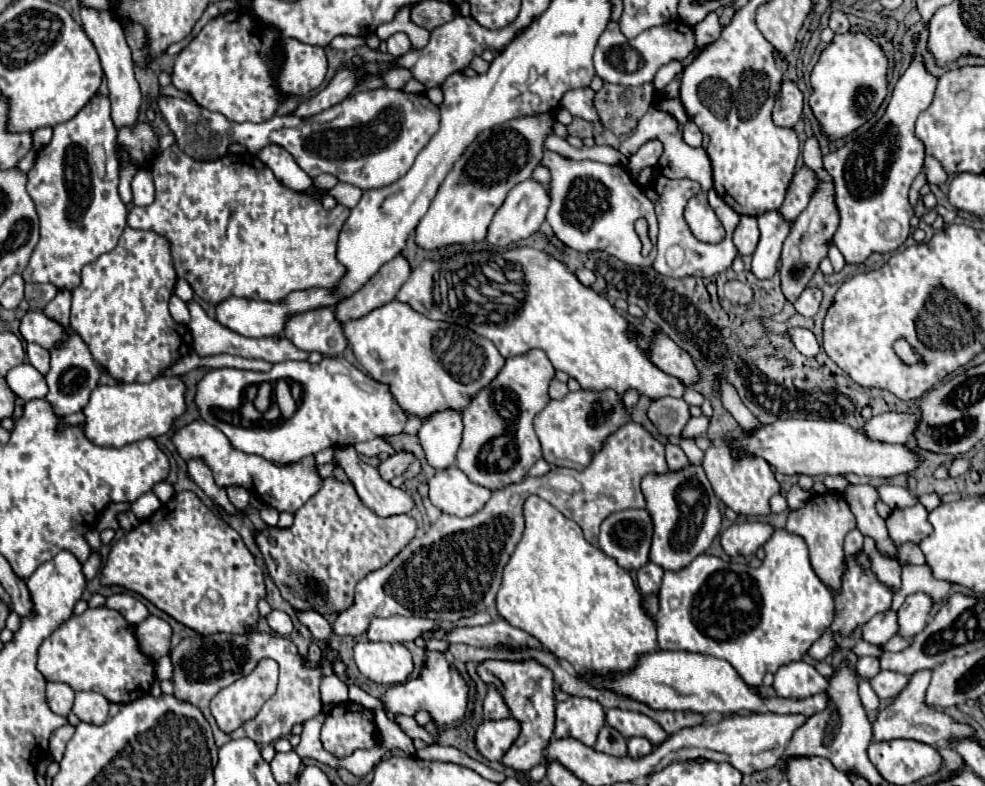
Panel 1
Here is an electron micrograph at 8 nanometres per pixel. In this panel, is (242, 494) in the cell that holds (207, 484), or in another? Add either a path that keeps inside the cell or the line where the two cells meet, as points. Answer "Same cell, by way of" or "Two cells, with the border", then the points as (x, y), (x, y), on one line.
Two cells, with the border (226, 489), (229, 500), (233, 503), (233, 506), (235, 506), (235, 508), (237, 508), (237, 510), (241, 512)

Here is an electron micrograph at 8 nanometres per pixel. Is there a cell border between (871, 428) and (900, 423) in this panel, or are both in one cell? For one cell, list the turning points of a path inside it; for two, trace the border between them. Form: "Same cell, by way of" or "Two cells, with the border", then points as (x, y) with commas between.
Same cell, by way of (888, 434)

